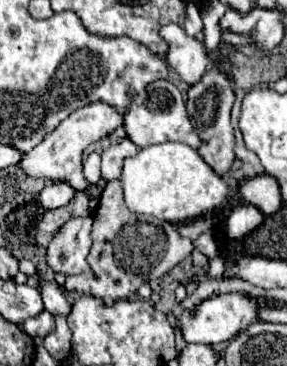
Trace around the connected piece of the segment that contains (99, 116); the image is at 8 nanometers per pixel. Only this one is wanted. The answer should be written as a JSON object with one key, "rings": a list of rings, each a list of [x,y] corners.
{"rings":[[[104,102],[88,104],[80,110],[76,110],[74,114],[70,114],[66,120],[62,120],[60,126],[52,134],[48,134],[38,146],[34,146],[30,152],[26,152],[22,156],[22,160],[18,162],[18,168],[30,178],[48,178],[54,182],[66,182],[68,186],[74,186],[76,190],[88,190],[90,186],[104,190],[104,186],[106,186],[104,178],[100,178],[96,184],[90,184],[84,178],[84,174],[82,174],[82,152],[86,150],[88,144],[92,144],[98,138],[114,132],[120,126],[122,126],[122,116],[112,106],[108,106]]]}

